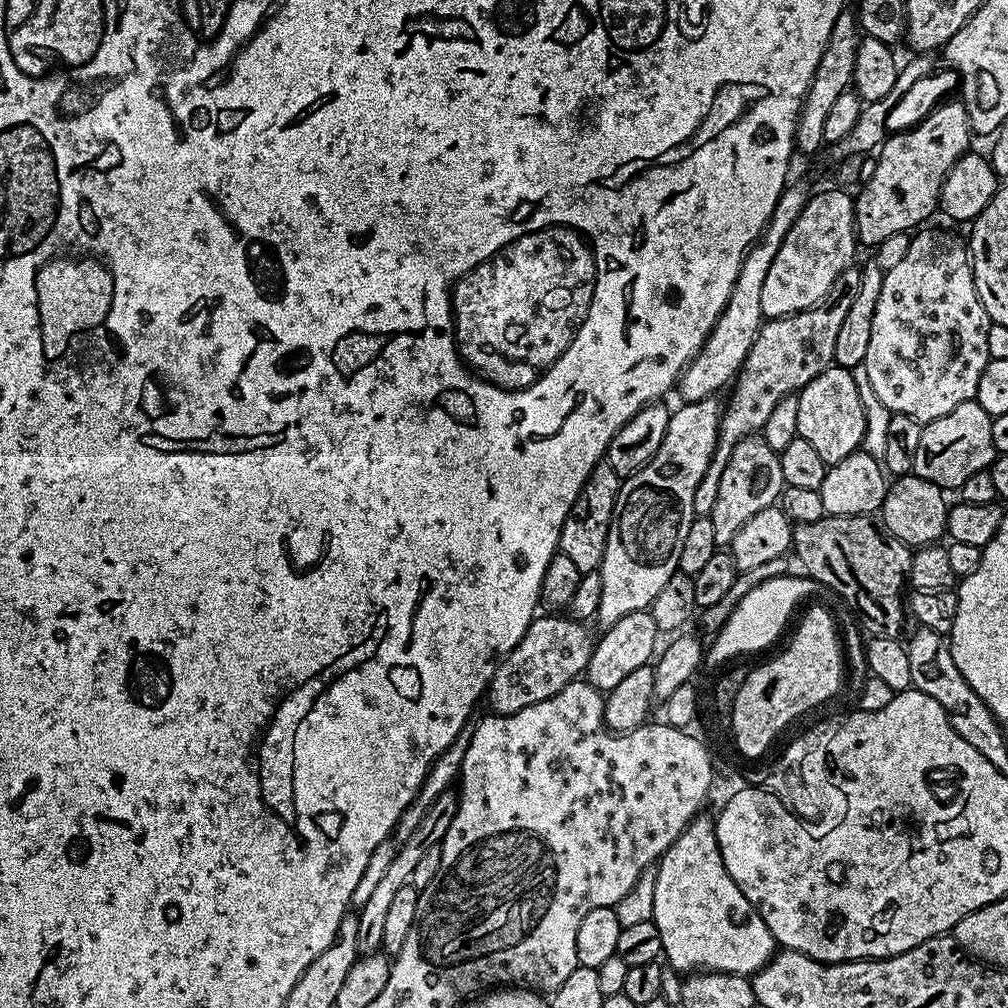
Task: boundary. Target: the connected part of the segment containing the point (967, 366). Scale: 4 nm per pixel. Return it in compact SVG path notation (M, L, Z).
M924 226L912 236L910 250L902 257L902 262L894 266L894 270L884 273L882 294L878 294L878 306L874 309L874 323L870 329L870 343L866 350L866 358L862 367L866 370L866 378L870 378L870 386L874 386L874 394L878 394L878 402L886 406L889 412L897 416L909 416L923 426L934 422L934 418L942 418L942 414L950 414L954 406L962 406L962 402L976 399L978 378L982 378L982 370L988 365L988 351L986 350L986 334L990 334L992 319L986 314L986 306L978 298L978 290L974 286L972 273L972 257L967 243L959 240L952 232L943 232L940 228Z

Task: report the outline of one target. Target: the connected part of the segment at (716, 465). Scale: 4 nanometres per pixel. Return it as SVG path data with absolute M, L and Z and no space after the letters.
M848 268L836 279L834 286L830 286L822 302L792 316L765 319L761 324L754 338L754 346L750 346L750 354L736 374L728 404L726 400L720 413L716 449L706 466L706 474L702 474L698 490L694 490L694 510L697 516L711 516L714 502L718 498L718 482L722 478L722 470L726 470L726 462L730 462L734 446L738 446L738 442L742 442L747 436L757 435L766 426L766 418L770 418L770 413L774 411L774 406L778 406L778 402L782 402L787 396L796 396L801 388L818 378L822 370L833 367L834 341L837 340L838 329L850 310L850 302L854 302L854 294L858 294L859 281L860 268Z

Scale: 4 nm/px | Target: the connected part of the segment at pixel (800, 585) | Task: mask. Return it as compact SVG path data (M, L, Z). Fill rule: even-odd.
M785 574L770 578L754 590L750 590L750 594L746 594L746 598L738 602L734 614L730 614L730 618L720 627L720 631L711 637L712 645L709 648L707 645L706 648L707 663L709 660L712 664L727 665L736 660L735 656L740 656L743 652L760 652L763 648L770 647L779 638L780 631L787 626L788 619L791 618L792 611L799 606L800 600L806 599L818 588L816 581L807 575L792 575Z

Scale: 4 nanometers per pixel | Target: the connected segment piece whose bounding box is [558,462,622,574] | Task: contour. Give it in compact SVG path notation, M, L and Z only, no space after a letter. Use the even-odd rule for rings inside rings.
M606 462L594 466L594 470L584 483L584 489L574 502L570 514L566 514L566 522L562 526L560 546L558 551L566 554L566 558L574 561L580 573L595 572L599 569L604 551L606 550L606 538L610 530L610 522L614 514L616 499L620 493L622 478L614 474L614 470Z

